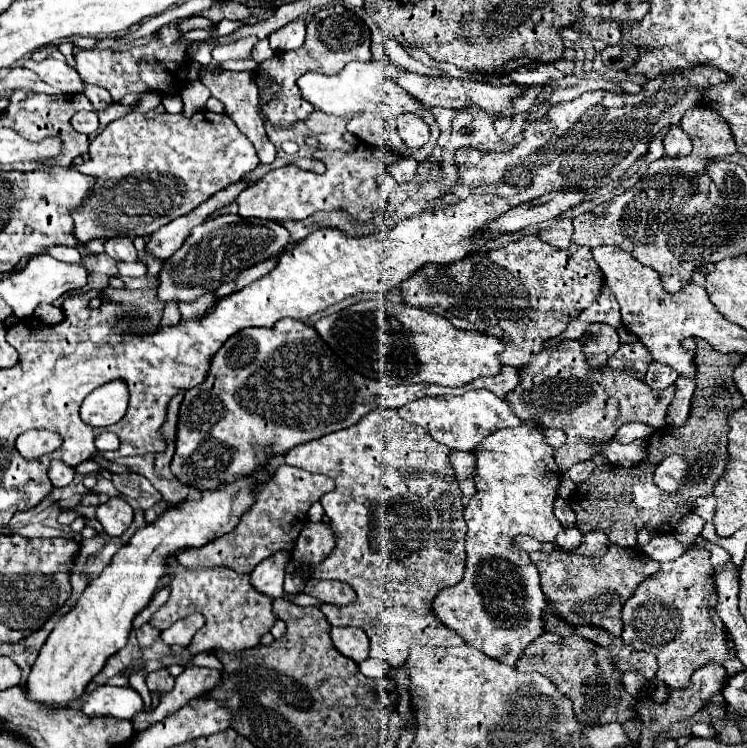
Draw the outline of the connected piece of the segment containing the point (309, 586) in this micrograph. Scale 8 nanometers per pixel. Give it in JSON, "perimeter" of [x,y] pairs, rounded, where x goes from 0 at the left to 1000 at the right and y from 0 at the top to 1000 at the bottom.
{"perimeter":[[[412,775],[407,791],[412,797],[426,799],[428,805],[442,805],[442,807],[466,807],[477,799],[469,781],[450,775]]]}

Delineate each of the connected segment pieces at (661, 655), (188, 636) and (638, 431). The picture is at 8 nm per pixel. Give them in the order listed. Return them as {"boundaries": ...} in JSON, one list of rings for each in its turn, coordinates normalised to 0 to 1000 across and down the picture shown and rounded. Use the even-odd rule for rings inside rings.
{"boundaries":[[[[924,730],[910,746],[900,751],[886,751],[881,765],[867,770],[867,775],[857,778],[846,799],[835,805],[833,813],[833,848],[835,861],[846,861],[846,866],[857,872],[873,872],[881,880],[878,906],[892,912],[897,920],[918,920],[924,914],[924,904],[929,896],[948,885],[972,885],[977,872],[972,869],[972,840],[961,826],[959,816],[959,789],[950,757],[950,738],[942,730]]],[[[260,818],[238,832],[233,832],[228,840],[222,840],[214,850],[217,856],[230,864],[230,861],[238,861],[238,864],[252,864],[257,858],[257,850],[273,837],[273,824],[268,818]]],[[[843,564],[831,570],[822,587],[827,588],[830,594],[843,594],[843,591],[849,591],[851,587],[867,586],[874,578],[876,574],[867,568]]]]}

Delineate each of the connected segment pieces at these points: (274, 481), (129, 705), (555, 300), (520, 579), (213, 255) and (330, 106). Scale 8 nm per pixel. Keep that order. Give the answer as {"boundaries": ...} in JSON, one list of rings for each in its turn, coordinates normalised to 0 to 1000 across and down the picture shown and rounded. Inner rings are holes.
{"boundaries":[[[[378,620],[364,631],[361,644],[356,644],[353,652],[348,650],[348,655],[340,658],[343,671],[324,690],[321,701],[313,706],[313,711],[270,730],[270,733],[246,735],[236,743],[236,749],[246,759],[305,757],[305,759],[311,759],[321,767],[335,767],[343,759],[343,754],[361,746],[372,735],[380,735],[383,741],[391,741],[391,735],[396,730],[396,719],[399,719],[402,709],[407,706],[407,701],[412,698],[412,690],[410,690],[412,679],[420,671],[426,671],[436,658],[444,658],[447,650],[450,650],[447,642],[439,639],[439,636],[415,634],[410,628]]],[[[131,917],[118,928],[115,939],[107,947],[115,957],[153,957],[161,963],[177,963],[179,955],[190,949],[190,933],[185,925],[155,917]]],[[[701,316],[675,332],[640,337],[605,353],[573,353],[541,374],[535,390],[549,409],[584,417],[616,441],[667,449],[675,460],[669,484],[696,492],[801,398],[806,380],[809,369],[790,332],[763,326],[763,332],[750,334],[720,316]]],[[[704,567],[661,578],[640,594],[635,604],[637,660],[621,676],[621,695],[627,701],[624,765],[610,783],[594,786],[578,805],[578,818],[589,826],[594,837],[610,842],[610,848],[624,861],[645,869],[651,877],[669,882],[680,890],[688,890],[696,880],[696,872],[723,848],[728,848],[726,816],[731,813],[731,797],[723,786],[720,762],[707,749],[707,738],[691,733],[685,725],[693,714],[707,714],[728,726],[740,725],[752,709],[750,698],[742,690],[742,666],[752,631],[744,623],[739,604],[742,599],[728,591],[728,580],[723,578],[723,572],[712,572]]],[[[289,289],[268,302],[262,302],[254,318],[244,326],[233,342],[228,342],[214,361],[212,398],[217,404],[257,404],[265,396],[289,388],[300,377],[316,374],[316,361],[335,358],[356,345],[369,342],[386,332],[386,310],[369,297],[324,291],[324,289]]],[[[509,82],[469,83],[458,91],[458,96],[434,102],[428,96],[412,96],[399,107],[399,118],[410,136],[415,136],[423,147],[431,147],[436,152],[461,155],[469,158],[471,152],[490,152],[503,150],[519,160],[527,163],[535,152],[554,152],[568,160],[568,155],[578,155],[560,134],[546,128],[533,112],[525,110],[527,99],[535,99],[541,94],[525,88],[523,84]]]]}

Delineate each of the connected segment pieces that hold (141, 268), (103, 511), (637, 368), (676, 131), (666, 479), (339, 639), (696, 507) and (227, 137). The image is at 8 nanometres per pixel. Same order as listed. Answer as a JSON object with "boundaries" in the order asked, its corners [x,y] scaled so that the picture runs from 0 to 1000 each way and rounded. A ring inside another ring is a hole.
{"boundaries":[[[[161,350],[158,361],[161,361],[161,369],[195,369],[195,356],[190,350],[177,350],[177,353]]],[[[147,666],[142,674],[134,674],[129,682],[129,695],[139,703],[147,717],[161,717],[171,709],[179,695],[177,676],[163,666]]],[[[833,460],[830,468],[814,481],[814,489],[819,495],[841,495],[854,503],[854,508],[862,508],[862,500],[867,495],[867,487],[873,484],[873,476],[862,465],[862,460]]],[[[900,168],[892,182],[889,182],[889,201],[894,211],[902,209],[918,209],[926,202],[926,191],[924,183],[910,168]]],[[[908,607],[892,610],[881,620],[881,626],[876,628],[876,647],[889,658],[902,660],[913,650],[913,642],[918,636],[918,626],[921,626],[921,618],[913,610],[908,610]]],[[[444,840],[442,845],[444,850],[444,858],[447,864],[463,874],[466,880],[477,882],[479,888],[487,885],[495,874],[495,866],[498,866],[498,858],[493,856],[493,848],[482,840]]],[[[950,660],[950,663],[942,663],[937,668],[932,668],[928,674],[926,683],[937,690],[944,698],[952,698],[957,687],[959,666]]],[[[212,123],[194,124],[191,132],[177,142],[171,155],[163,155],[145,166],[120,193],[120,214],[107,222],[96,222],[110,233],[126,235],[129,246],[123,257],[112,265],[107,278],[96,281],[96,294],[104,321],[120,324],[126,318],[153,318],[153,316],[201,316],[214,302],[228,294],[252,286],[268,270],[286,262],[292,254],[303,251],[311,243],[319,243],[327,233],[337,230],[348,214],[332,184],[316,171],[316,166],[303,152],[265,150],[257,158],[246,152],[212,152],[206,160],[195,158],[195,151],[216,139],[217,127]]]]}

